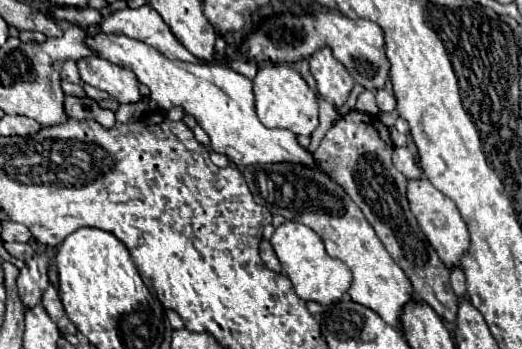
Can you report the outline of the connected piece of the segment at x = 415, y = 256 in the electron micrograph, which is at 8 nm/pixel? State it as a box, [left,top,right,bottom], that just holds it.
[313,110,457,322]

